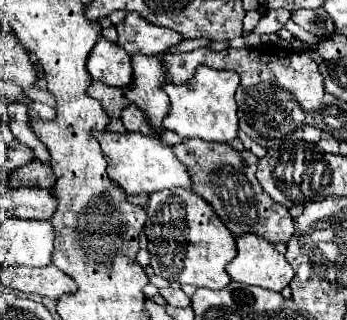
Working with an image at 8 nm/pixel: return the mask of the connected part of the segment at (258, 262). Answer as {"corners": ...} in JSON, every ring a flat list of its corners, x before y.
{"corners":[[261,236,237,238,237,256,227,264,227,274,241,284,281,292,293,280,293,268,275,246]]}

